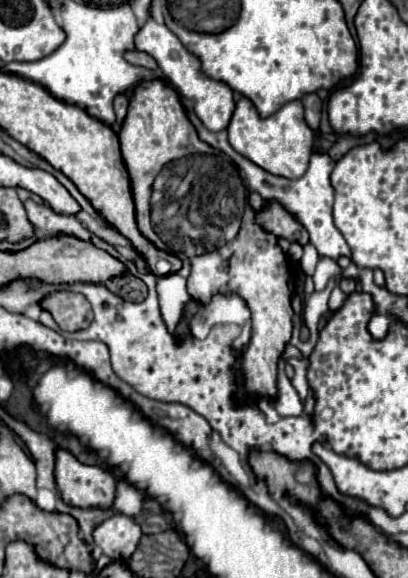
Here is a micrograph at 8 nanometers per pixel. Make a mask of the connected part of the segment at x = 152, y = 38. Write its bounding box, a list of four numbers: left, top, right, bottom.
[135,18,235,132]

